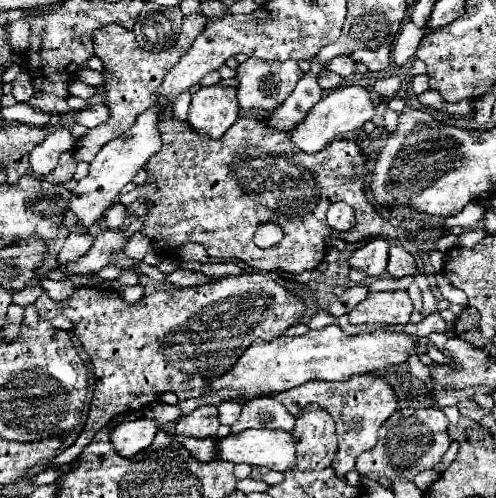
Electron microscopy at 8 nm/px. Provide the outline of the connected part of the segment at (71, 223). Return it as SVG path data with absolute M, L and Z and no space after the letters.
M66 210L64 213L63 224L70 233L88 234L88 232L90 232L88 228L78 228L78 226L76 226L76 218L71 210Z

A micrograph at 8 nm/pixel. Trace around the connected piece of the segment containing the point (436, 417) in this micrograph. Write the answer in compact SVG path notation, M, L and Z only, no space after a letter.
M402 406L378 430L378 444L370 452L358 456L356 470L360 476L376 482L380 480L394 482L396 478L414 480L418 472L434 468L440 462L442 454L448 450L448 446L450 446L448 418L444 416L442 410Z

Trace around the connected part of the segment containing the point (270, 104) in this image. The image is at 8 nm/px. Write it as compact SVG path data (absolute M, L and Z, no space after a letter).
M248 58L236 68L236 80L238 80L238 104L244 110L256 110L256 112L272 112L278 108L286 96L296 88L296 82L304 76L304 72L298 68L296 60L286 62L266 62L258 58Z

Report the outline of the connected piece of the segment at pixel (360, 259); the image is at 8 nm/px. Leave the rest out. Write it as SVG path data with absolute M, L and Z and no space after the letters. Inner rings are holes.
M376 238L376 240L368 242L366 246L362 246L360 250L356 250L348 258L348 264L352 268L364 270L368 276L380 276L386 272L388 248L390 248L390 244L384 238Z

